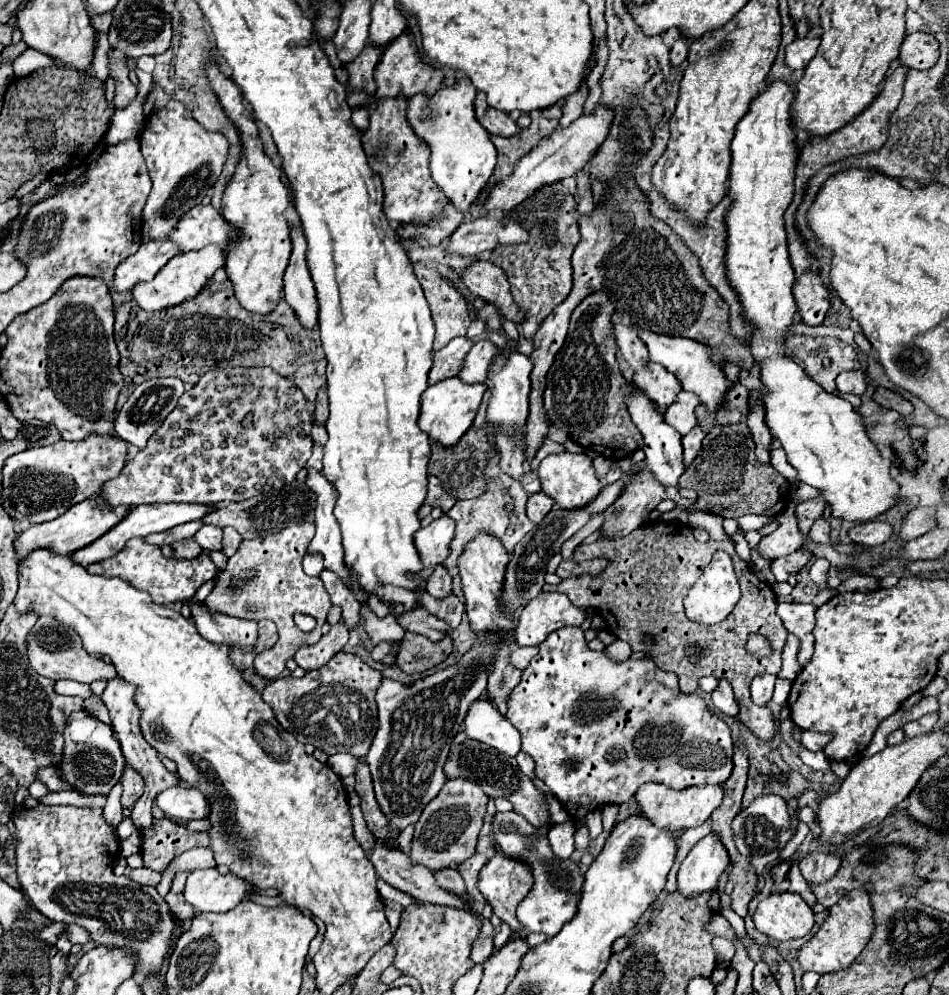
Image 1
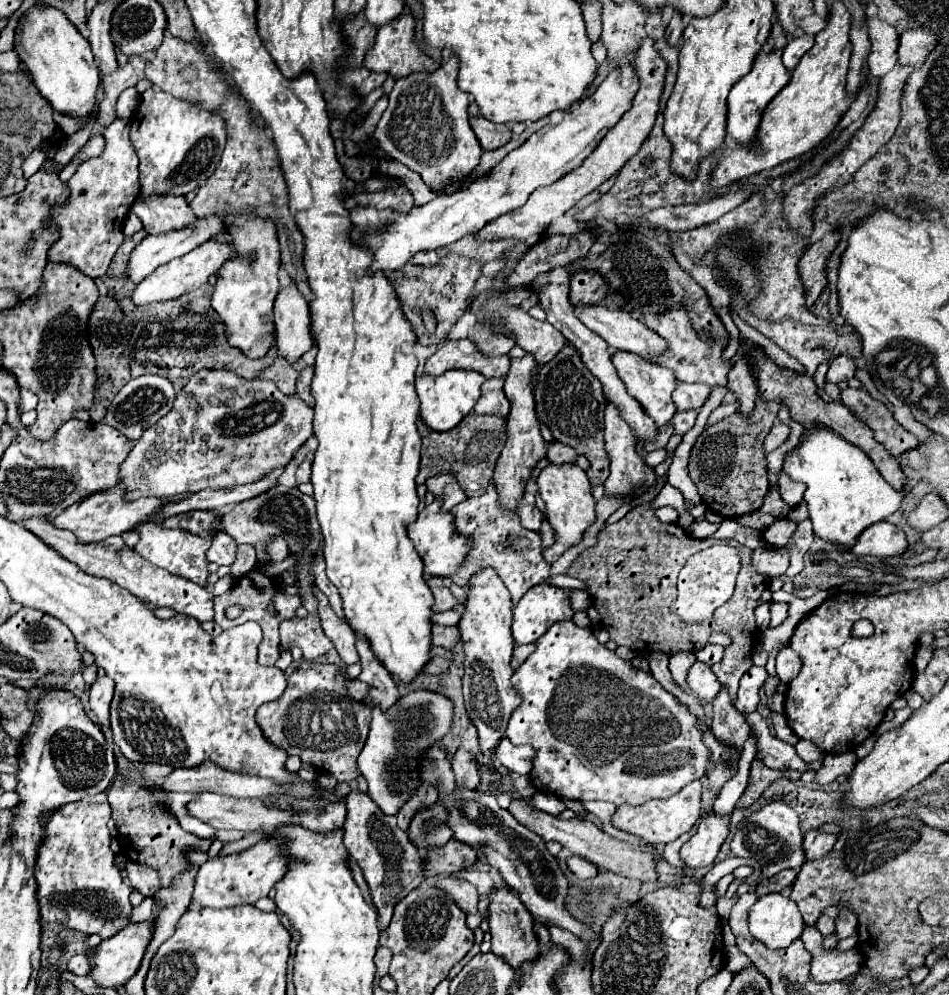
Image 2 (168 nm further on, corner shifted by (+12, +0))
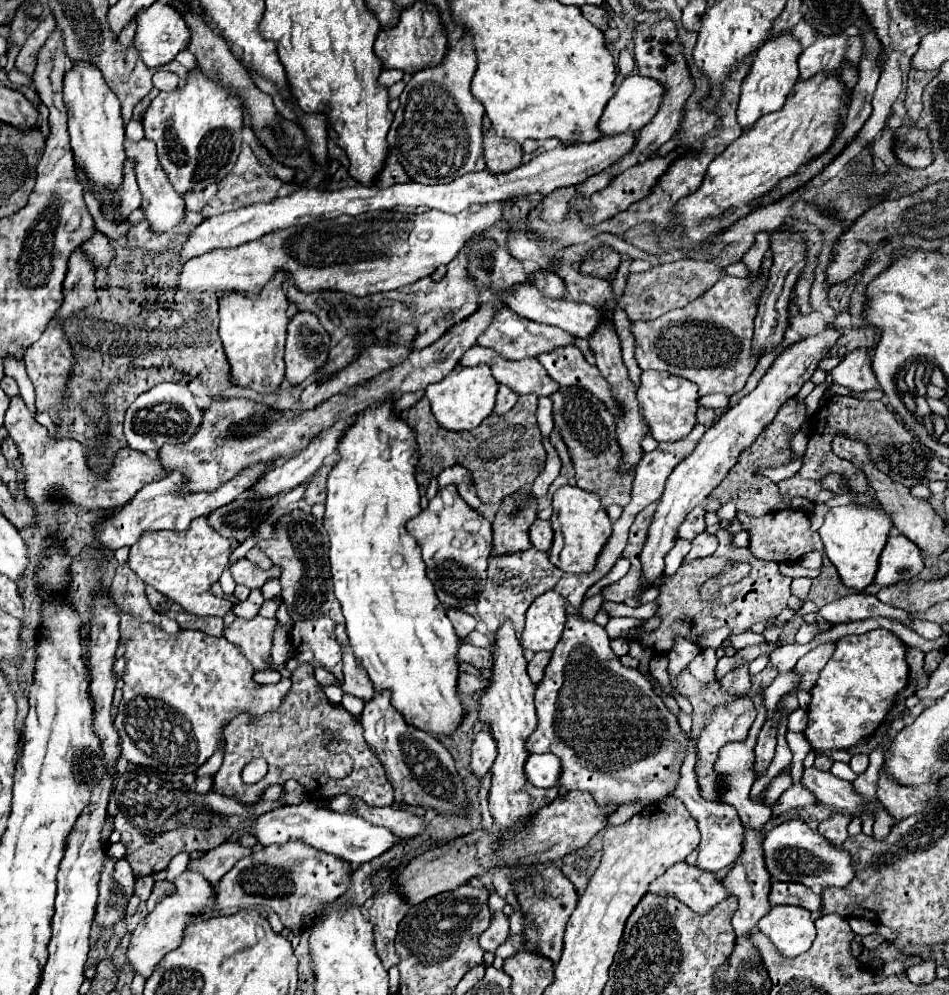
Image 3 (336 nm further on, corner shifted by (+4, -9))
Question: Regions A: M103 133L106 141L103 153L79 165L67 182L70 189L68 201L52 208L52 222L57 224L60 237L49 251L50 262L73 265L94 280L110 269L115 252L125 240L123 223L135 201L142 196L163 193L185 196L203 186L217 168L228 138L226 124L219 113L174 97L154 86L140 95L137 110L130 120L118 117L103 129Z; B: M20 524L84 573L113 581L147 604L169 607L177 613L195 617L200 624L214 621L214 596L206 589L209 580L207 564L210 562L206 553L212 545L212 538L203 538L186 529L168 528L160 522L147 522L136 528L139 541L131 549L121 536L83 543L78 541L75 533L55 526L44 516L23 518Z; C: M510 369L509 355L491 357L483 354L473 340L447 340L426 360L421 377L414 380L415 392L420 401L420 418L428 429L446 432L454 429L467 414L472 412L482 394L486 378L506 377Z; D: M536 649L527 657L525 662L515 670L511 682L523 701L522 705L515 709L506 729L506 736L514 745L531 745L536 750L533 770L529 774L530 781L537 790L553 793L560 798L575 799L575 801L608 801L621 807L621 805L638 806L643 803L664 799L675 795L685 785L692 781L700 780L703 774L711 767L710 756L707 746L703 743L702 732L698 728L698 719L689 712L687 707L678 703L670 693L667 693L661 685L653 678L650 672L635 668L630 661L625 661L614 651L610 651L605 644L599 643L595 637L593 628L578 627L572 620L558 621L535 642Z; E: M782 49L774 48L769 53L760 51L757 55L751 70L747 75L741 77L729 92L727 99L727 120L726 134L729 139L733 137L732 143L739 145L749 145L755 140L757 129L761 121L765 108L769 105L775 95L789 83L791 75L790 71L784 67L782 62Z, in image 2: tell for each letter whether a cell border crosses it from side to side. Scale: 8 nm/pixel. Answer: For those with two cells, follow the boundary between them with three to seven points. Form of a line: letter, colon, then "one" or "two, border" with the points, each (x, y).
A: two, border (130, 120), (129, 137), (137, 155), (139, 194), (141, 196)
B: two, border (132, 550), (152, 564), (205, 588)
C: two, border (425, 373), (436, 375), (451, 368), (465, 368), (476, 370), (485, 378)
D: one
E: one

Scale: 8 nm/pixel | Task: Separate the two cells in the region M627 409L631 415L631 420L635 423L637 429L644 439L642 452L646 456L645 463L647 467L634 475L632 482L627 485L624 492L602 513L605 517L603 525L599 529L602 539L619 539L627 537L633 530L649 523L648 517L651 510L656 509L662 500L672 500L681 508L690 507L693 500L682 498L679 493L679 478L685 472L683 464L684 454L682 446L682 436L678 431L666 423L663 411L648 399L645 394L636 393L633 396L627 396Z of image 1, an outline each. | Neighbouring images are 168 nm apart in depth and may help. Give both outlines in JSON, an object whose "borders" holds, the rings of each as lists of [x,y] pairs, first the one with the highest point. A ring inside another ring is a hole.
{"borders":[[[[636,393],[633,396],[627,396],[626,403],[631,420],[635,423],[644,439],[642,452],[646,456],[644,459],[647,464],[646,469],[651,471],[652,477],[659,484],[679,488],[679,478],[686,469],[683,464],[684,450],[681,434],[666,423],[663,411],[651,399],[648,399],[645,394]]],[[[646,468],[643,469],[638,475],[634,475],[632,482],[624,489],[618,501],[615,501],[614,505],[607,507],[605,512],[602,513],[603,517],[605,517],[605,521],[603,521],[603,525],[601,525],[599,529],[600,537],[602,539],[627,537],[633,530],[649,523],[648,517],[651,510],[656,509],[658,503],[664,499],[671,499],[676,506],[681,508],[690,507],[693,504],[693,500],[682,498],[677,487],[659,484],[659,482],[652,477],[651,471],[648,471]]]]}

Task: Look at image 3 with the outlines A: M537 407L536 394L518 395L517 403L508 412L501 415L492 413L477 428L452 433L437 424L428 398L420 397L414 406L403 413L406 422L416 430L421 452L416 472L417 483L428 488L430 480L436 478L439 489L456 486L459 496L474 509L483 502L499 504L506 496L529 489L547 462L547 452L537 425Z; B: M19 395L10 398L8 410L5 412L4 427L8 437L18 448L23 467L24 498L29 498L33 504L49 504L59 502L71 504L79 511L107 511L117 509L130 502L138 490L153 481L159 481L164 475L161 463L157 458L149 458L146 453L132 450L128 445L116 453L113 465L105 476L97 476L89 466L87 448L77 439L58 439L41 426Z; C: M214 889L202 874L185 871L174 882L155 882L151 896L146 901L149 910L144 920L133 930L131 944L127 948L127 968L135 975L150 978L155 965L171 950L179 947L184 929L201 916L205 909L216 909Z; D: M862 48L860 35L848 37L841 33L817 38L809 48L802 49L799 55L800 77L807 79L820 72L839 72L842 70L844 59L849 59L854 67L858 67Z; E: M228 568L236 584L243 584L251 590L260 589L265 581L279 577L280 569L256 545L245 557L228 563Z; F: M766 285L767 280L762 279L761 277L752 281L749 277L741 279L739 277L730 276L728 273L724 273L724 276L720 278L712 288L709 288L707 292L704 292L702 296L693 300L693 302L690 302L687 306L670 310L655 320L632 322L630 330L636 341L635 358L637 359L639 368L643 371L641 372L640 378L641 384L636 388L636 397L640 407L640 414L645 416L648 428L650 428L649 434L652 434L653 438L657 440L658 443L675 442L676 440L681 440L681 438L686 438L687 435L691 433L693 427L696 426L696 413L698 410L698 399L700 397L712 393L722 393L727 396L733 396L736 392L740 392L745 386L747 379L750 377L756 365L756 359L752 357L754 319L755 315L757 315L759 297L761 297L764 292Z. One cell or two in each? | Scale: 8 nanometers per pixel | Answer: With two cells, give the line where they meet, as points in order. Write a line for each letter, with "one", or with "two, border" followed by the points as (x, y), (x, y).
A: two, border (437, 478), (447, 466), (461, 465), (470, 474), (474, 490), (482, 502)
B: one
C: two, border (174, 882), (174, 892), (162, 899), (149, 911)
D: one
E: two, border (243, 557), (246, 557), (261, 569), (267, 569), (273, 565)
F: two, border (643, 371), (652, 368), (685, 377), (697, 387), (700, 396)

